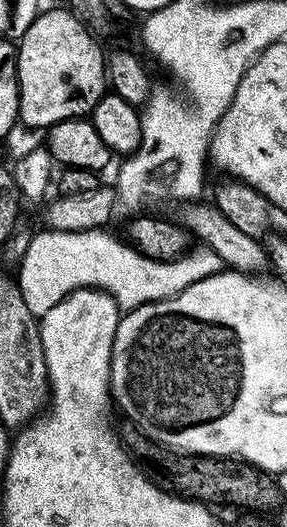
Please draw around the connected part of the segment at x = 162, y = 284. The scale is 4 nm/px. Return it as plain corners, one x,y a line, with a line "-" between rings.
107,230
90,232
36,231
25,256
18,264
17,283
29,310
37,317
44,316
57,302
79,288
97,288
107,292
119,303
120,309
140,308
155,300
178,296
193,282
224,271
225,265
211,248
195,246
176,260
150,260
126,241
110,236

